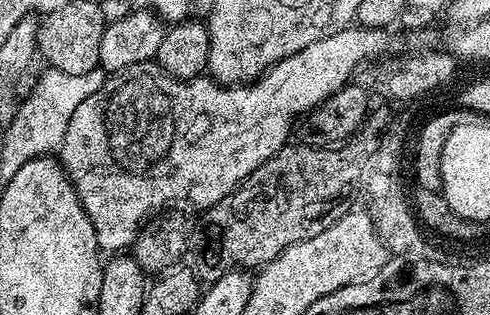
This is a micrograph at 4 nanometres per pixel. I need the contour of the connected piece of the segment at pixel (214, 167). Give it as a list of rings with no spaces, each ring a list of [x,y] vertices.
[[[351,25],[345,31],[336,33],[332,37],[324,37],[324,41],[316,41],[312,45],[308,45],[308,49],[300,49],[300,53],[292,53],[292,57],[284,57],[284,61],[271,65],[259,79],[254,80],[249,85],[223,85],[214,82],[209,77],[195,77],[183,81],[174,75],[168,74],[163,67],[159,67],[157,62],[154,61],[134,64],[130,68],[111,74],[98,92],[85,98],[77,106],[72,119],[68,122],[67,132],[64,133],[60,148],[62,168],[65,169],[66,176],[69,177],[70,183],[80,197],[82,208],[88,213],[88,217],[96,229],[96,241],[98,242],[99,251],[103,253],[122,253],[127,249],[133,248],[134,242],[138,240],[139,234],[147,222],[145,219],[149,215],[156,214],[157,211],[164,210],[169,203],[178,203],[181,199],[187,199],[192,206],[202,207],[201,209],[209,209],[212,205],[219,203],[229,191],[233,191],[254,170],[260,165],[264,165],[264,161],[268,161],[278,150],[287,146],[288,140],[292,135],[292,128],[299,117],[313,111],[325,99],[332,97],[332,93],[336,93],[355,78],[359,68],[377,60],[385,52],[382,50],[386,47],[386,35],[387,32],[382,29]]]

